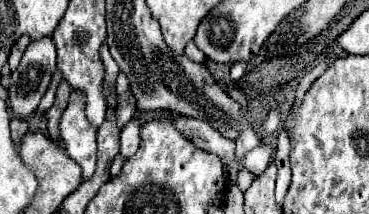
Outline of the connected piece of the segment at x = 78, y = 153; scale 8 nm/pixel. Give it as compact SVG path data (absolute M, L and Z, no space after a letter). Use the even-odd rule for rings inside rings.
M73 90L69 104L59 122L59 134L65 142L65 150L83 168L83 180L89 180L95 172L97 156L97 128L85 118L87 96L83 90Z

